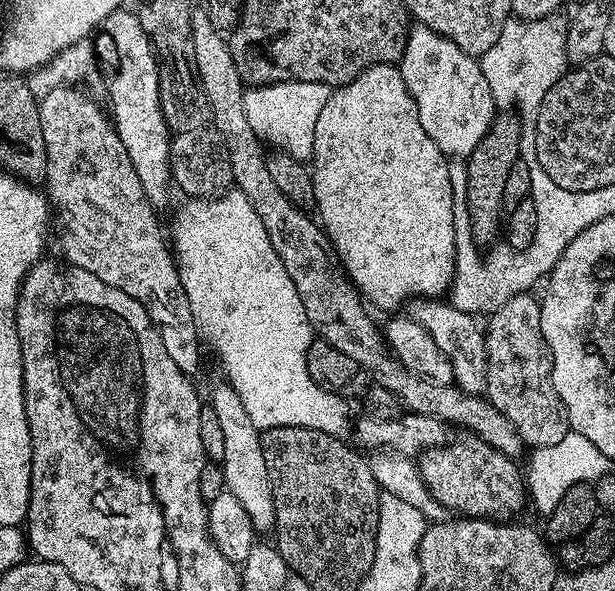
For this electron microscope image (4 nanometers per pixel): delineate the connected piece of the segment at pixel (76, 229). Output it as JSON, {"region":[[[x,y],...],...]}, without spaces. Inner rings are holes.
{"region":[[[73,85],[61,86],[52,89],[47,97],[39,101],[43,141],[47,145],[47,198],[55,212],[55,231],[61,234],[64,258],[79,269],[87,269],[87,273],[95,273],[99,281],[107,281],[107,285],[123,289],[127,297],[135,297],[135,301],[147,309],[151,321],[157,325],[171,361],[179,365],[183,374],[196,376],[203,345],[199,340],[197,322],[191,313],[187,293],[181,284],[181,273],[175,257],[168,247],[166,236],[165,239],[161,236],[161,227],[157,224],[158,212],[143,193],[143,185],[139,185],[139,175],[131,165],[131,157],[127,157],[127,149],[123,149],[117,128],[102,104],[100,107],[91,96],[76,90],[79,89]]]}

